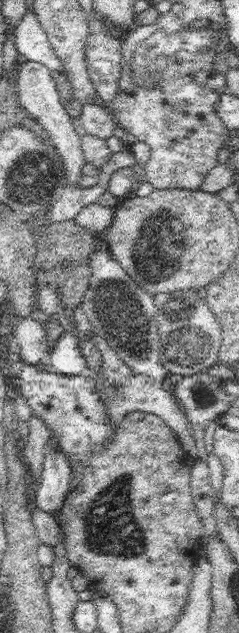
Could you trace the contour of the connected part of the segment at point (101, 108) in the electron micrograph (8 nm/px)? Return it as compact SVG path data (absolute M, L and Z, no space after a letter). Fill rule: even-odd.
M95 99L95 102L84 102L79 119L88 134L104 140L110 138L118 126L113 113L99 99Z

